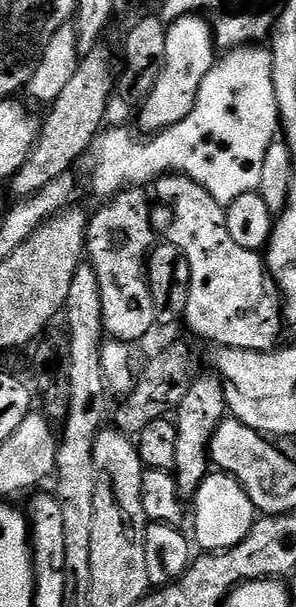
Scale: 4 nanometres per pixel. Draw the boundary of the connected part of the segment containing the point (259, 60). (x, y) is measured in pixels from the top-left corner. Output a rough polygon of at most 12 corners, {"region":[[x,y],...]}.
{"region":[[226,51],[192,111],[139,142],[99,133],[107,200],[168,172],[229,204],[280,130],[273,56]]}

